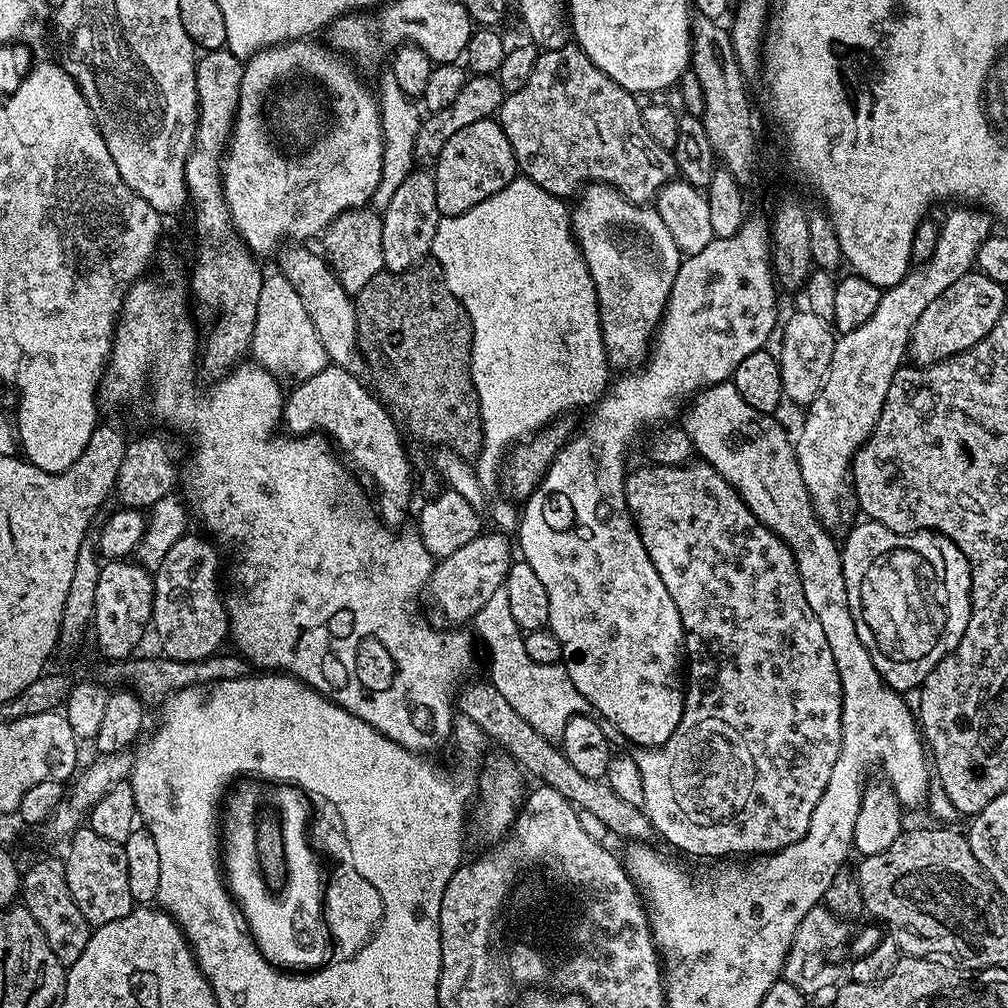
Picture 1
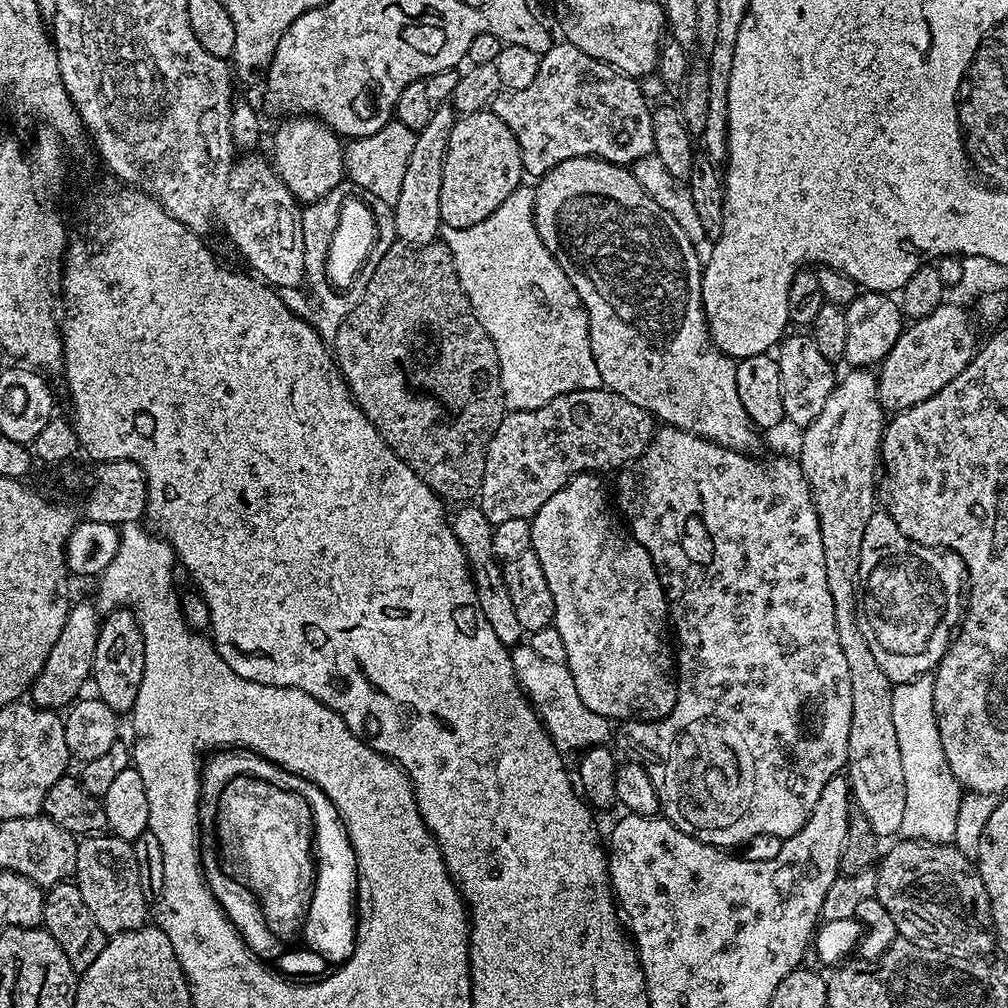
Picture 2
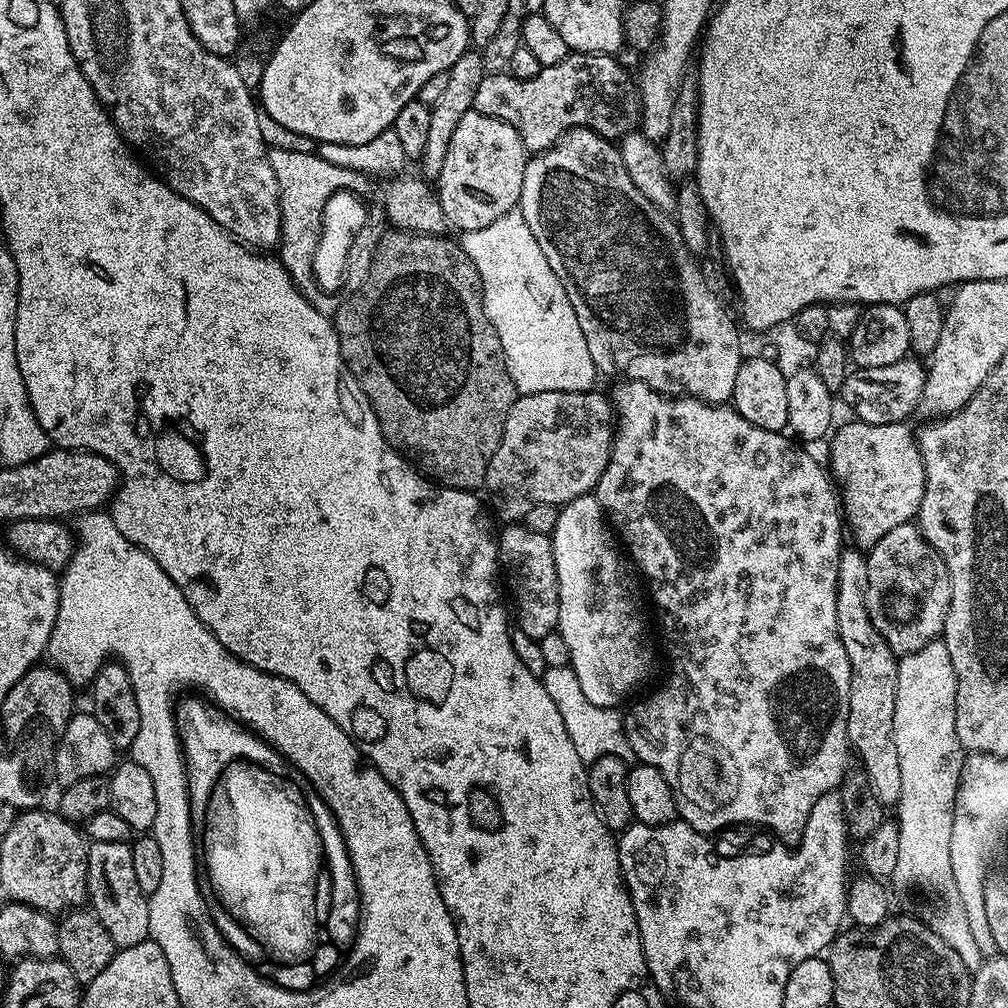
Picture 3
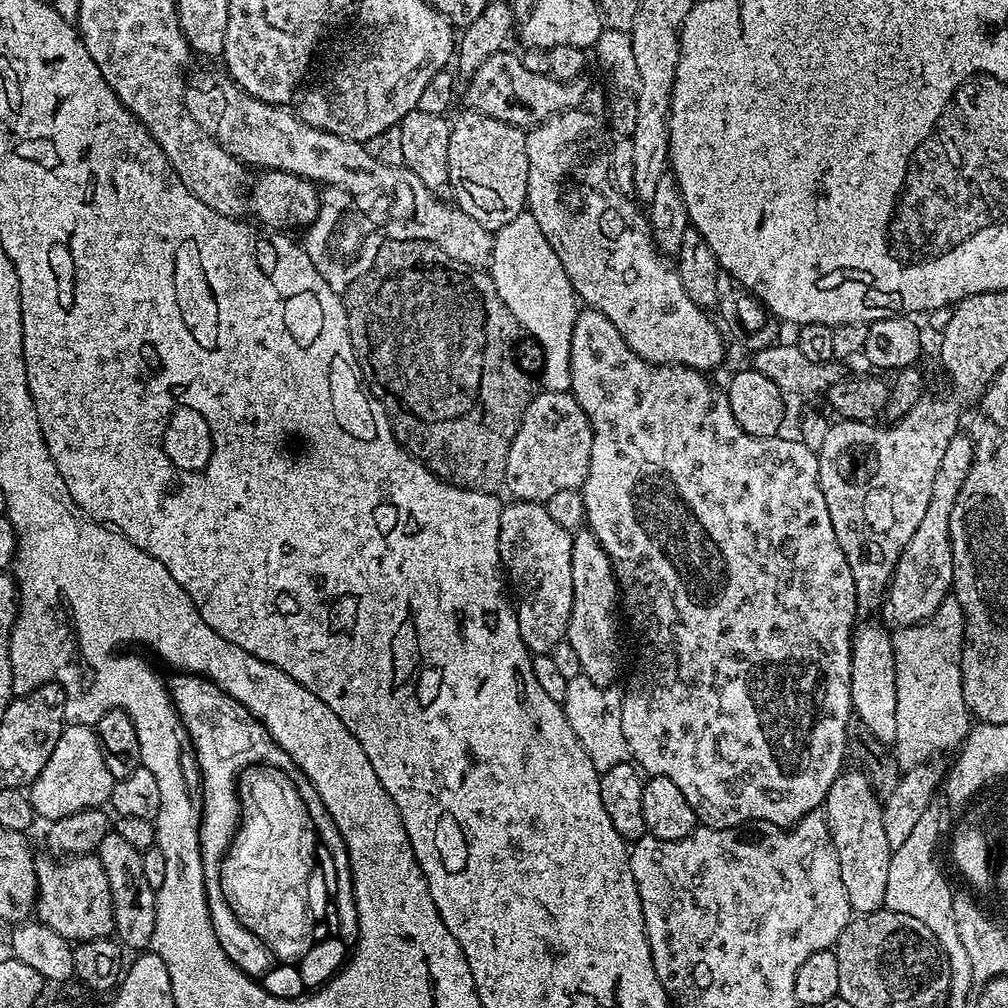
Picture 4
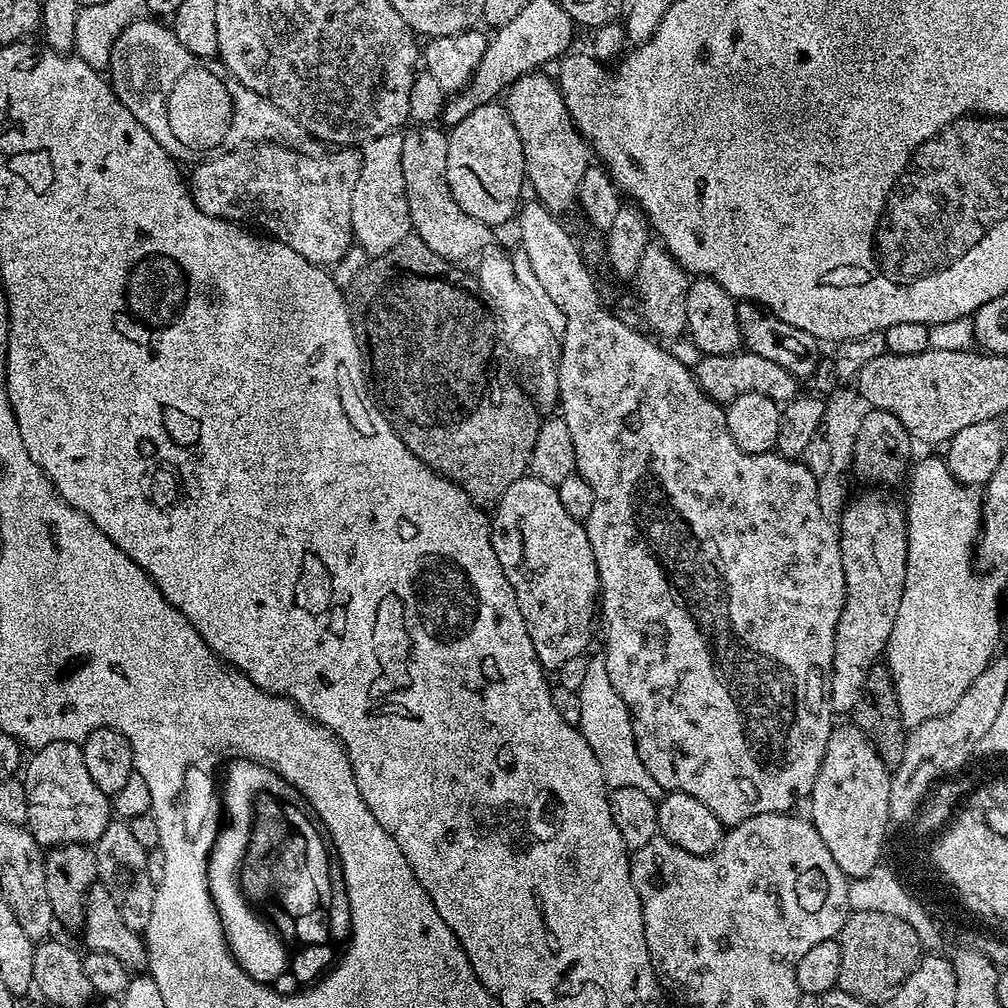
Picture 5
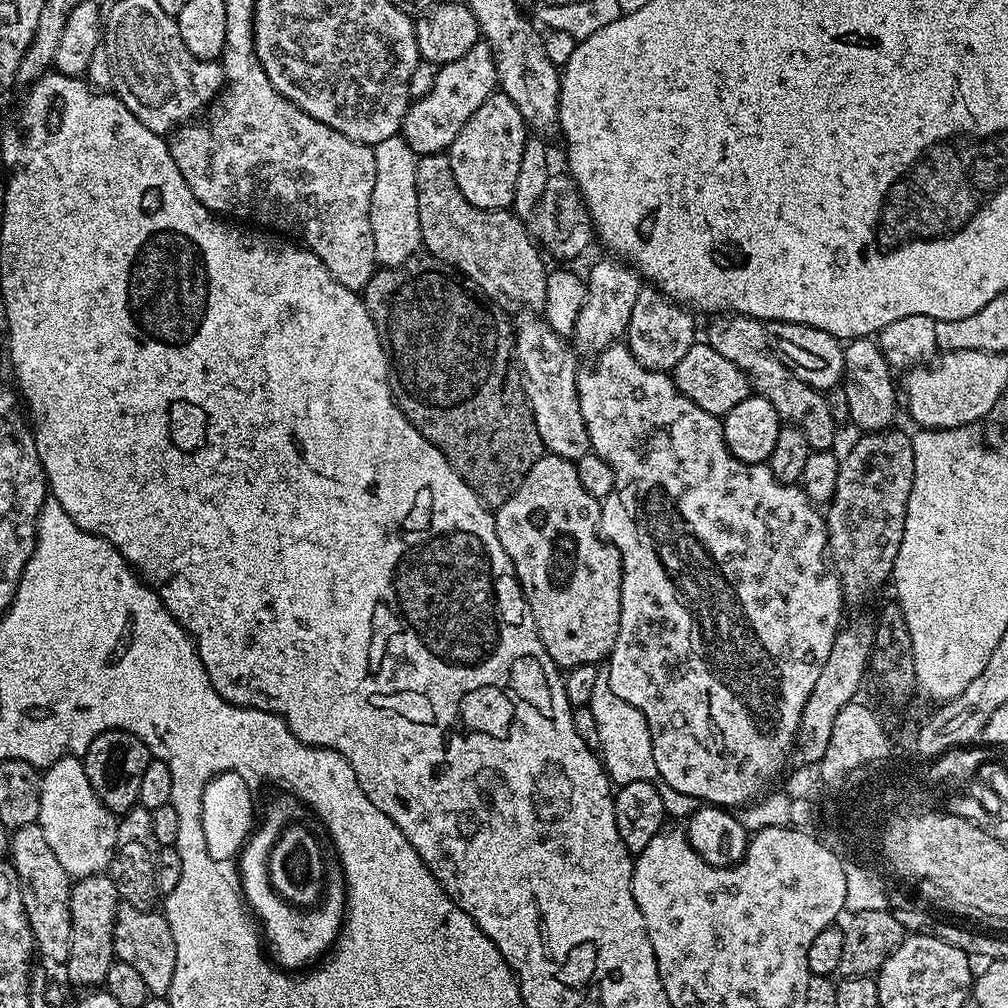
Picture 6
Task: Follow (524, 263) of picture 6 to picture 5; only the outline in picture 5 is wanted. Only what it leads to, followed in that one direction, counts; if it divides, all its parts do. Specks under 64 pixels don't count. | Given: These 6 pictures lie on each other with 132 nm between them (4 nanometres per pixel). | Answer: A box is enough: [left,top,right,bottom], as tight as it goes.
[402,126,482,262]

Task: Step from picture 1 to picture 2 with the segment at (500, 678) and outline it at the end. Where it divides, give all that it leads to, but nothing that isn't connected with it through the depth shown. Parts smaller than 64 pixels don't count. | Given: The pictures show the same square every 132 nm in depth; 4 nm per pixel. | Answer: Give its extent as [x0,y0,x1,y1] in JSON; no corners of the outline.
[511,646,613,754]

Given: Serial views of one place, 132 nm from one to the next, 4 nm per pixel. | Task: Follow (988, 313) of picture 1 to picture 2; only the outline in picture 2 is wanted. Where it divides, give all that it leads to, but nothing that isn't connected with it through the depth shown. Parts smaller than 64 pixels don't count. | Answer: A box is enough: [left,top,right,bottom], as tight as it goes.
[876,303,976,414]

